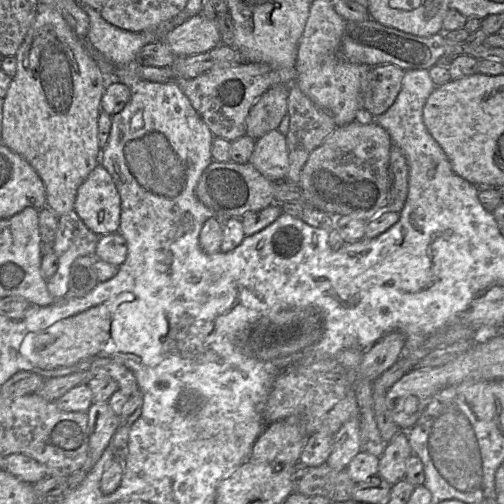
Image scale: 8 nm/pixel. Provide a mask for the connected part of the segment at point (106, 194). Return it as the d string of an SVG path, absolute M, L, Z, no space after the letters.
M98 164L78 188L74 211L97 236L116 233L121 200L112 176Z

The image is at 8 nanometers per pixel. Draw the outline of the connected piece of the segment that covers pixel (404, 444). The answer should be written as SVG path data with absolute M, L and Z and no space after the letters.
M400 431L391 439L380 456L377 475L390 485L397 483L406 475L407 460L411 454L406 432Z

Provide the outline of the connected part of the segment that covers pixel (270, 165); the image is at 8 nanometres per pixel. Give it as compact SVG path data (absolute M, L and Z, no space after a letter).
M276 129L257 139L249 163L270 181L285 180L289 168L285 136Z

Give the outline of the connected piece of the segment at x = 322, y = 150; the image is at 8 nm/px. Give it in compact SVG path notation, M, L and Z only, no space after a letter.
M352 122L337 126L324 142L314 149L302 167L299 186L311 207L331 215L348 215L365 221L378 215L388 204L388 166L392 141L389 133L376 122Z

